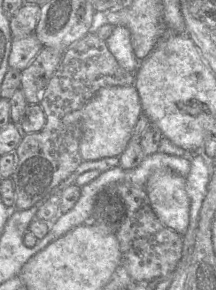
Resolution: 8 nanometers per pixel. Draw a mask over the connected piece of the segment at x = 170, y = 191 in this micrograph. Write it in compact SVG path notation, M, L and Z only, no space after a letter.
M158 169L148 177L144 188L158 219L183 236L190 220L186 178L168 169Z

